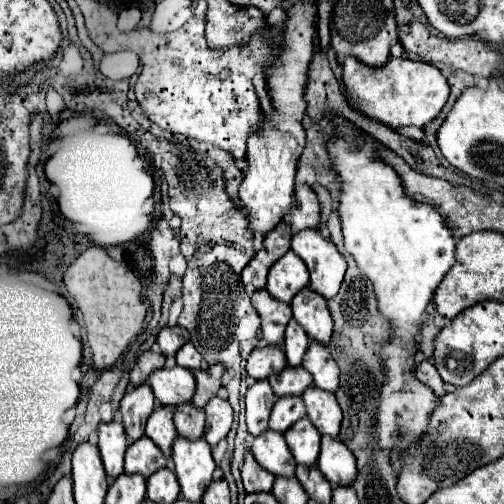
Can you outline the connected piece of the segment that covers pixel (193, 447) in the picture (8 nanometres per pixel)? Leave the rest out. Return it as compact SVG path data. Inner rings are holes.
M178 436L172 444L172 460L184 498L198 502L212 482L212 472L216 468L210 444L204 438L188 440Z

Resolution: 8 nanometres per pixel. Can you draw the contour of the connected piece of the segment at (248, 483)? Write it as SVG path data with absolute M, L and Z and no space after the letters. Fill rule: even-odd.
M248 450L242 464L242 480L246 492L270 492L274 484L274 474L264 470Z

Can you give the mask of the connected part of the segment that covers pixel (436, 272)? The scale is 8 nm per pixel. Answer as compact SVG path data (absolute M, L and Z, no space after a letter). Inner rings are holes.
M352 136L330 138L326 148L334 160L332 170L340 176L342 194L340 194L340 204L338 204L338 216L340 216L342 232L344 232L344 246L356 258L360 272L368 280L372 280L374 292L378 298L378 308L392 322L392 342L386 348L382 348L388 380L380 394L376 430L378 430L382 450L386 450L388 454L394 454L394 458L402 458L402 454L422 438L422 432L426 432L432 408L436 408L436 402L438 402L438 396L430 388L426 388L422 382L418 382L414 376L416 362L414 362L414 354L410 352L410 342L420 340L420 328L422 328L426 306L432 300L432 294L438 288L438 282L442 282L444 274L454 264L454 236L450 228L446 226L446 222L442 220L442 216L432 206L420 204L412 200L410 196L406 196L402 178L396 174L396 170L384 160L374 158L376 148L372 140L366 140L362 146L358 146L356 138Z

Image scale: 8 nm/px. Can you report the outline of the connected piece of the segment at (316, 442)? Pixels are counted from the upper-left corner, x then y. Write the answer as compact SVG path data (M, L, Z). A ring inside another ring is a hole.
M304 416L302 420L298 420L298 424L286 430L284 436L290 450L294 452L296 464L306 464L306 466L316 464L320 452L320 432L314 428L310 418Z

